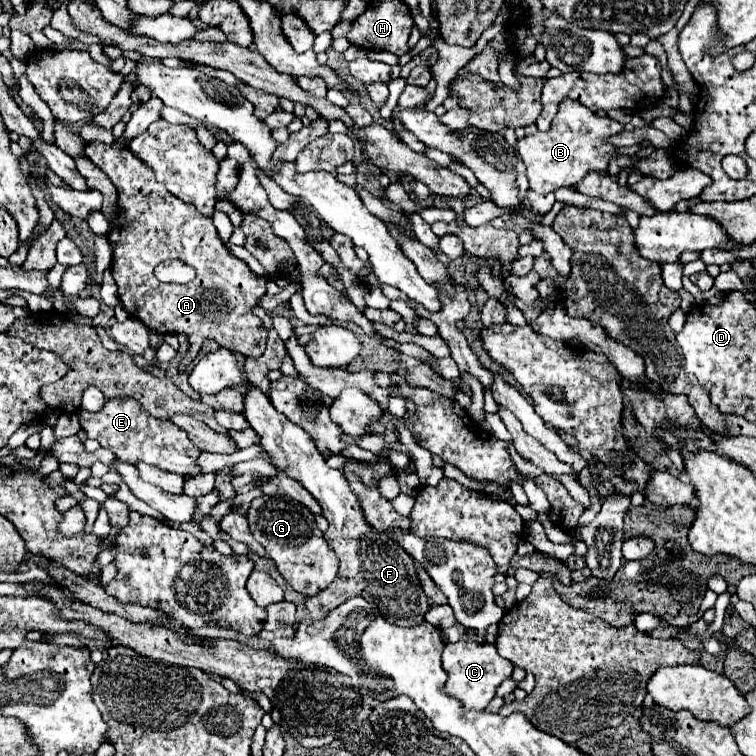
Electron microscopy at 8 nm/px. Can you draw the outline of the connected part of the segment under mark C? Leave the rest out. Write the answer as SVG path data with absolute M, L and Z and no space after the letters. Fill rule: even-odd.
M467 630L455 644L447 644L443 650L443 670L447 672L447 694L457 698L465 710L483 710L495 696L497 686L513 672L513 664L501 658L493 644L477 644L475 630Z

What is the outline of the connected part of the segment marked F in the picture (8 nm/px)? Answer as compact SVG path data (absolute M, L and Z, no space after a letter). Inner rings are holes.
M251 384L247 386L245 394L245 418L259 436L259 444L267 452L269 462L277 470L283 470L289 478L299 480L299 484L321 504L323 516L329 522L323 538L339 558L339 574L325 590L307 598L305 606L311 618L323 620L345 600L363 596L391 624L403 628L421 624L431 606L419 584L415 562L411 562L411 556L403 554L403 550L399 550L399 546L395 546L395 542L385 532L377 532L371 524L367 524L367 520L363 518L361 502L349 488L345 474L341 470L329 468L325 456L317 450L311 436L299 430L299 426L295 426L287 418L283 418L283 414L279 414L271 406L267 394L261 394ZM353 552L357 552L357 558L353 558Z

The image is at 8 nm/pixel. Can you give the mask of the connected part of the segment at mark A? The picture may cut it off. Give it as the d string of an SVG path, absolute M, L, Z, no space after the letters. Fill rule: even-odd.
M101 142L87 144L84 154L97 166L101 168L109 180L117 188L117 218L111 222L111 230L107 234L107 240L113 248L113 262L111 262L111 274L117 284L117 294L131 318L137 318L143 322L149 330L157 330L161 334L185 334L189 340L189 350L179 362L179 372L185 372L187 366L195 360L205 340L215 340L221 348L227 348L231 352L237 352L241 356L259 358L265 352L267 332L261 330L261 320L253 314L253 308L257 306L259 298L267 292L267 280L253 274L249 266L235 258L227 246L221 242L213 220L205 218L201 212L197 212L195 206L185 204L183 200L169 194L157 180L149 166L145 166L143 160L139 160L131 150L117 142L117 146L107 146ZM163 260L181 260L187 266L195 268L197 276L195 280L187 284L161 284L153 270Z

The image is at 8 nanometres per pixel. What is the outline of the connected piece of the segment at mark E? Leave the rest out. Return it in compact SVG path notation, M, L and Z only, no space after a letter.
M109 400L99 412L79 410L77 414L81 428L87 438L97 440L103 448L109 448L121 462L147 462L159 466L161 470L175 472L181 476L197 476L197 458L201 450L193 446L185 430L179 430L171 420L151 418L135 400Z

